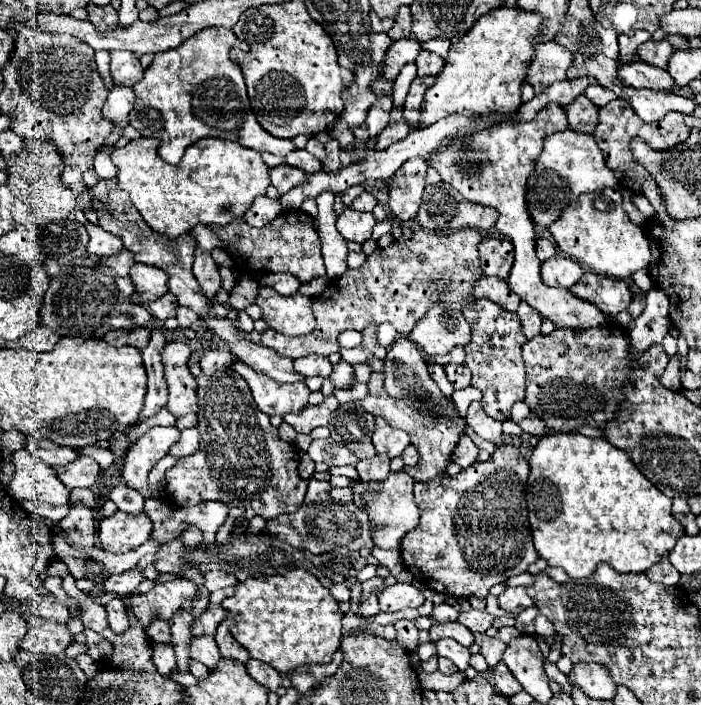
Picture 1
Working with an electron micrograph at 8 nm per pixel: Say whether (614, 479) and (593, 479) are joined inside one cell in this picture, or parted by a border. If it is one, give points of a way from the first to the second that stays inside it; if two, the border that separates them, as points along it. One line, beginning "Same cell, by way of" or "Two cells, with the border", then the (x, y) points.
Same cell, by way of (603, 478)

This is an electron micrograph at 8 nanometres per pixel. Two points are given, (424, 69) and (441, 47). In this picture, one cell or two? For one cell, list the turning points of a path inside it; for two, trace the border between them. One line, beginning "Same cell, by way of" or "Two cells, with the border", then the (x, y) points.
Two cells, with the border (421, 50), (427, 50), (436, 53), (438, 54), (438, 56), (441, 56), (445, 61)

